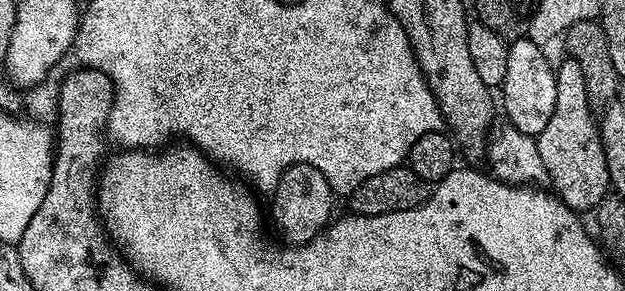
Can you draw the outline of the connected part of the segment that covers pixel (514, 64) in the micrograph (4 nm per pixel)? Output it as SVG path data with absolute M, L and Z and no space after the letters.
M528 37L512 40L507 53L507 77L499 88L499 103L505 106L508 126L534 137L551 121L551 113L555 113L555 93L559 89L554 64L549 64L543 52L543 47Z

